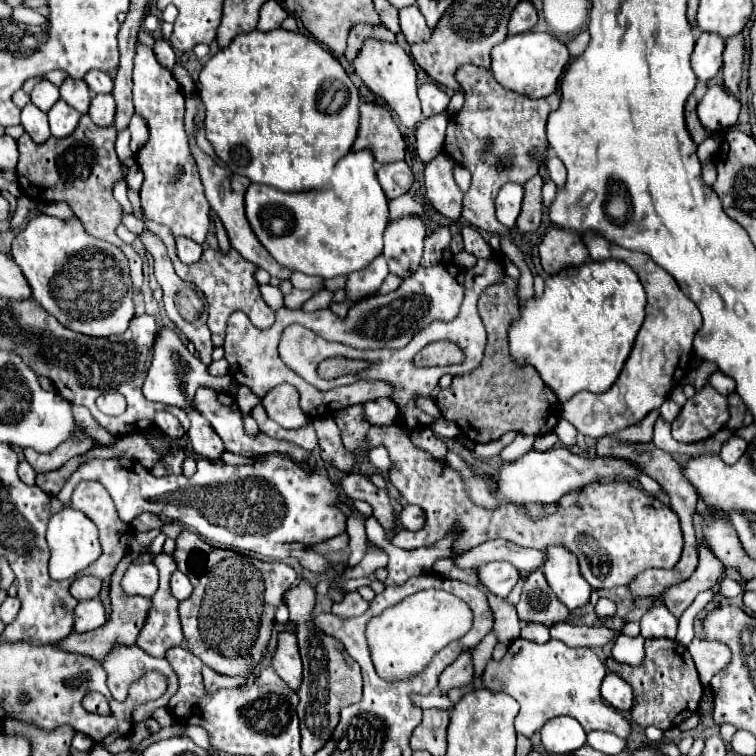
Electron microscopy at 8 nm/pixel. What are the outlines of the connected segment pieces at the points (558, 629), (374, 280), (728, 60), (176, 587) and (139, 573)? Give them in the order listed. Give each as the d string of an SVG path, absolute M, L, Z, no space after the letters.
M560 622L550 626L550 638L562 640L568 646L588 646L588 648L596 648L596 646L606 646L608 642L616 640L622 632L614 630L614 628L606 628L606 626L578 626L578 624L568 624L568 622Z
M378 256L372 264L368 264L364 270L358 270L358 272L352 272L348 276L348 282L346 282L346 290L348 290L348 298L358 302L362 300L364 296L368 294L374 294L380 284L384 282L384 278L388 276L388 266L386 266L386 260L382 256Z
M736 34L726 40L724 48L724 86L736 98L740 98L740 78L742 78L742 56L744 56L744 38Z
M176 570L176 572L172 574L170 588L172 588L172 596L174 596L178 602L188 600L190 594L192 594L192 584L190 584L190 580L188 580L180 570Z
M152 562L130 566L122 578L122 590L132 596L152 596L158 590L158 570Z

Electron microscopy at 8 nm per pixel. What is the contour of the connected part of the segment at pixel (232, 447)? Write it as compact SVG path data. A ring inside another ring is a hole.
M200 388L200 390L196 392L194 404L196 404L196 408L208 418L208 422L212 424L212 428L216 430L216 434L222 438L222 442L224 442L224 438L228 440L228 448L226 448L228 452L234 452L234 454L240 454L240 456L246 456L246 458L264 456L264 454L274 454L274 452L278 452L278 454L288 454L288 456L294 458L294 460L310 460L310 456L312 456L308 450L304 450L304 448L298 446L298 444L292 444L292 442L288 442L288 440L276 440L276 438L270 438L270 436L266 436L266 434L262 434L262 432L260 432L256 438L250 438L250 436L246 434L246 430L244 430L244 416L242 416L242 412L240 412L240 408L238 408L234 396L228 394L228 392L214 392L212 388Z

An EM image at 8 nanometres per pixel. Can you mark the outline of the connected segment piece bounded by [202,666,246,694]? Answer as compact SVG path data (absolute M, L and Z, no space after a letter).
M204 666L202 668L202 676L204 676L204 688L208 690L208 694L214 694L220 688L234 688L238 684L244 684L244 678L232 678L232 676L222 676L212 672L212 668Z

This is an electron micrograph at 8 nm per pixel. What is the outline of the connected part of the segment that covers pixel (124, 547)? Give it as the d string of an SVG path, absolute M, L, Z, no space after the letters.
M80 482L78 488L74 490L72 494L72 500L70 500L70 506L74 506L76 510L84 512L98 528L98 534L100 534L100 546L102 546L102 553L99 558L91 564L91 572L89 575L100 578L102 580L109 578L116 570L120 558L124 558L124 554L128 554L128 540L132 538L134 534L134 528L132 524L124 524L120 522L120 516L116 514L116 506L110 498L110 494L104 490L102 484L98 482Z

